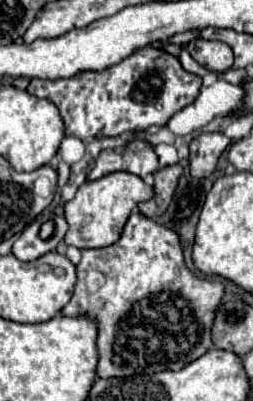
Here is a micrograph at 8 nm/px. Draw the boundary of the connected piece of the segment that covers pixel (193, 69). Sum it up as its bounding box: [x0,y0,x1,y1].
[178,49,209,77]

